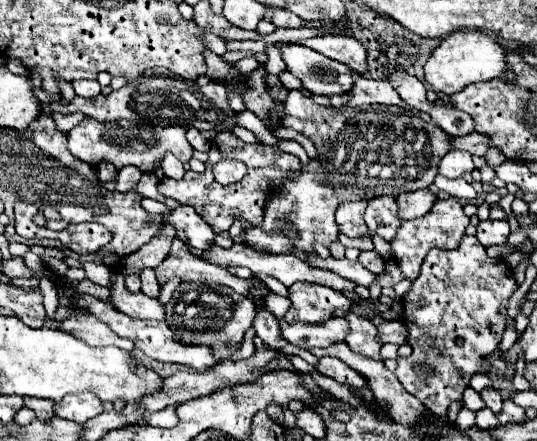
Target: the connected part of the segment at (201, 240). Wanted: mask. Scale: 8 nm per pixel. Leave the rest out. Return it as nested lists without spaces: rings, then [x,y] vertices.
[[[184,204],[176,206],[168,214],[162,214],[162,222],[184,232],[188,246],[192,246],[192,248],[204,250],[214,242],[214,232],[190,206],[184,206]]]

